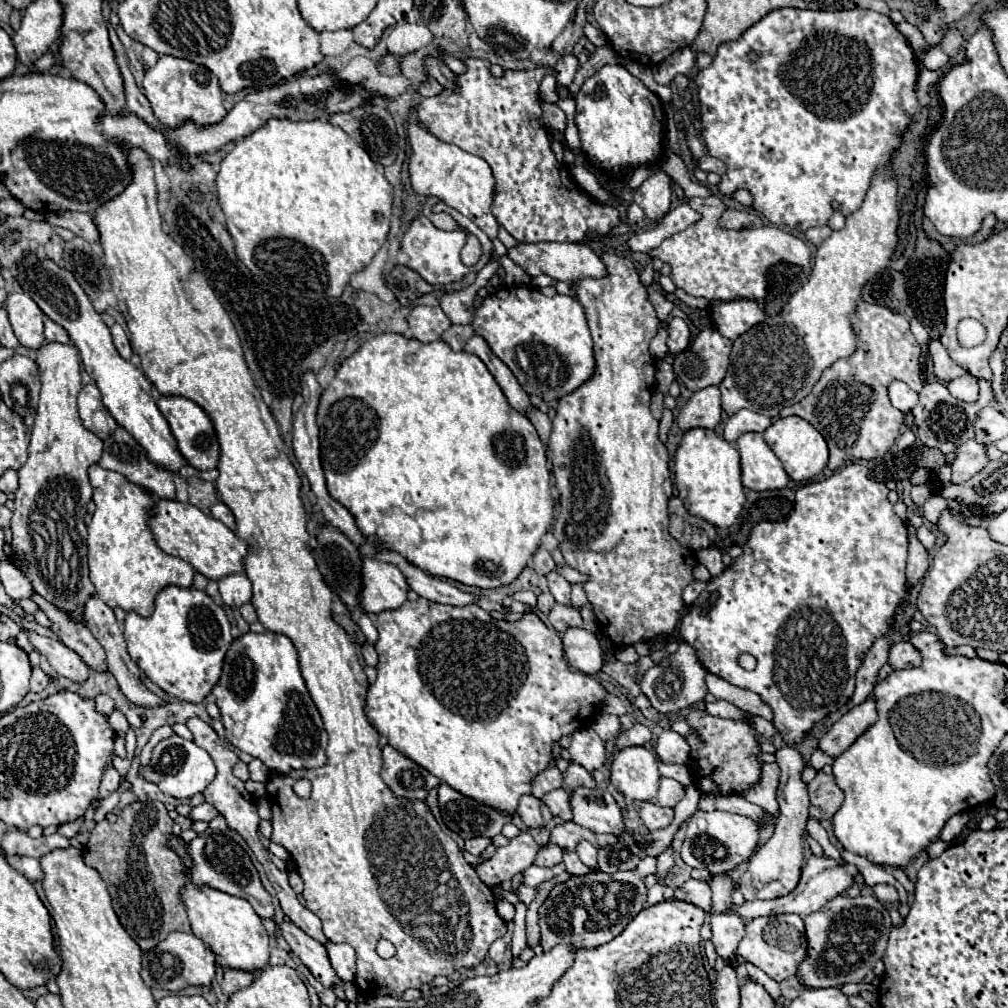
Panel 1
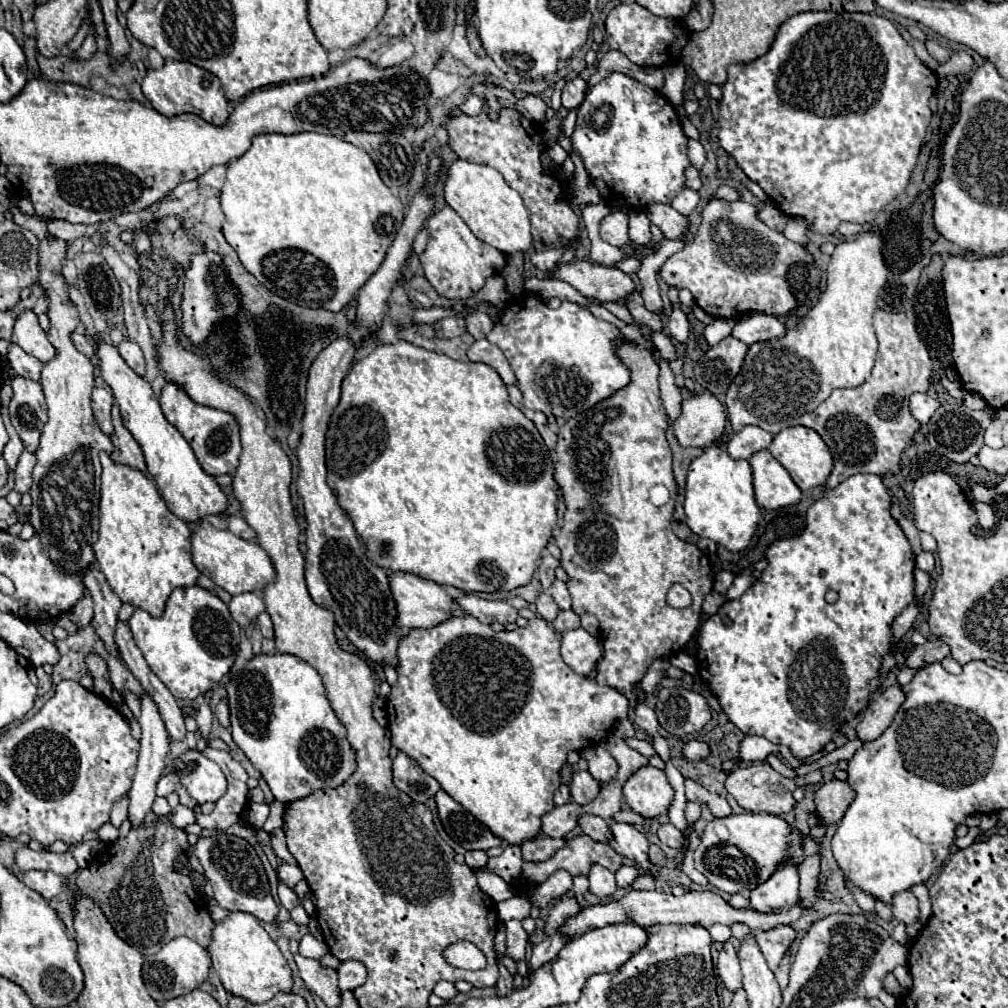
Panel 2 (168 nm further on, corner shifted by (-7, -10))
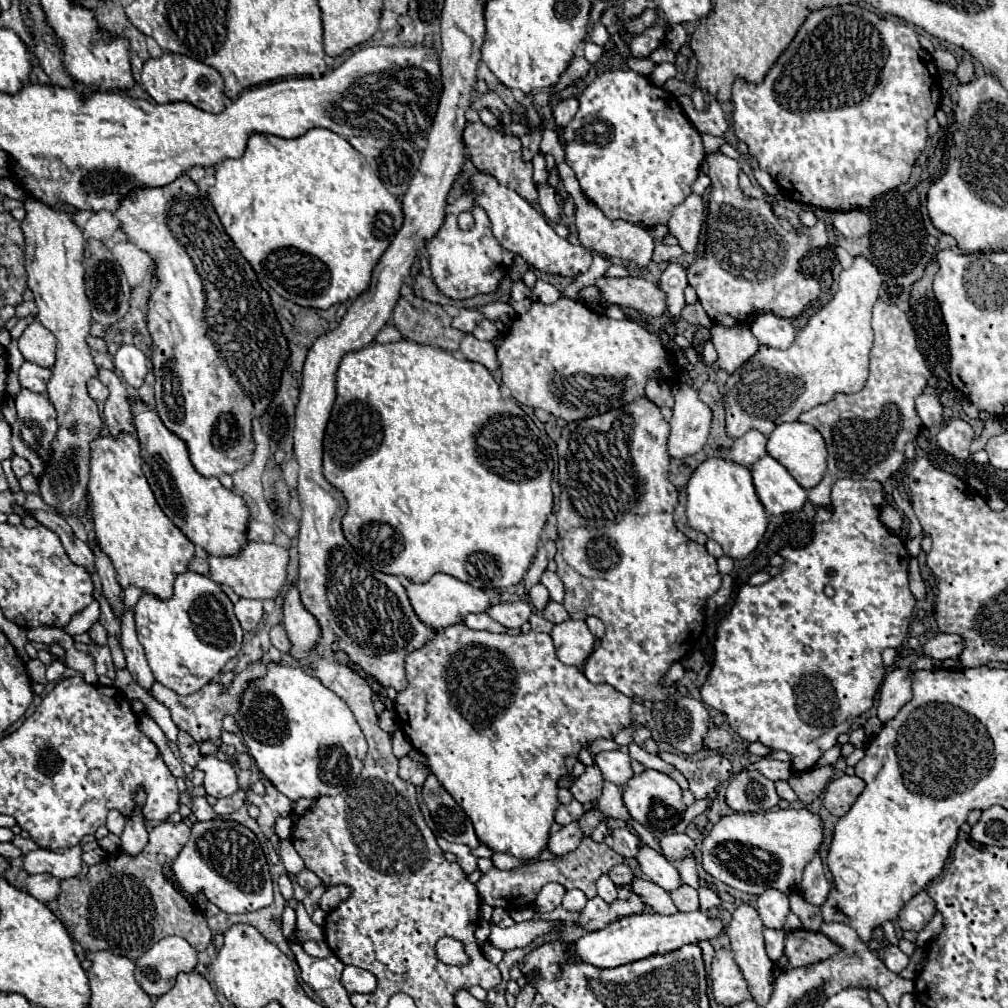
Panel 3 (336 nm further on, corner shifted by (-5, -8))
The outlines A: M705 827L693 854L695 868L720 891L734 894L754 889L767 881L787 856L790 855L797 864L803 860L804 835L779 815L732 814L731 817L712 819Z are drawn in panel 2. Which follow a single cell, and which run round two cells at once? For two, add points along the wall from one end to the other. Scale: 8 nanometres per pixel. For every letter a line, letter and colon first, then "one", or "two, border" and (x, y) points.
A: one

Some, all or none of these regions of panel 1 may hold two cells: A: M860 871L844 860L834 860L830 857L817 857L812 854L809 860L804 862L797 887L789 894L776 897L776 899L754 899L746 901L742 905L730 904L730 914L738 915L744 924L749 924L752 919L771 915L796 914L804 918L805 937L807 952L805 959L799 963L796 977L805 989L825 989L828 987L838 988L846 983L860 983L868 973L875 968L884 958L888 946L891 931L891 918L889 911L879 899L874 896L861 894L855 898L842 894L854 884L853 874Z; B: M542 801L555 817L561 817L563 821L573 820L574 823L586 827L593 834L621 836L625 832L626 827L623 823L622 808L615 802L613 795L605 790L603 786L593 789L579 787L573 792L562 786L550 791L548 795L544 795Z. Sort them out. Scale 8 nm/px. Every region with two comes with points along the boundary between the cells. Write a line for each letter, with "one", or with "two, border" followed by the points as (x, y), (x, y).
A: two, border (841, 894), (831, 898), (819, 910), (814, 910), (803, 917)
B: two, border (571, 792), (569, 804), (573, 819)

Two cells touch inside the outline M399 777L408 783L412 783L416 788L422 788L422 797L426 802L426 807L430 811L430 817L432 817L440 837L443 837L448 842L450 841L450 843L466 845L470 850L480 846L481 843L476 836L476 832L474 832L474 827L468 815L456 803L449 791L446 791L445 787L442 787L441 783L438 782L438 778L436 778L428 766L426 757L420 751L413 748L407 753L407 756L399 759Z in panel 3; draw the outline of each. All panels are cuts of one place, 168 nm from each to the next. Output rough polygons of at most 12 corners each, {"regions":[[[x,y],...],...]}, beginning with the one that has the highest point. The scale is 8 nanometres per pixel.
{"regions":[[[407,756],[424,766],[422,797],[438,835],[470,850],[481,843],[468,815],[438,782],[426,757]],[[409,756],[399,759],[399,777],[417,788],[425,783],[424,766]]]}

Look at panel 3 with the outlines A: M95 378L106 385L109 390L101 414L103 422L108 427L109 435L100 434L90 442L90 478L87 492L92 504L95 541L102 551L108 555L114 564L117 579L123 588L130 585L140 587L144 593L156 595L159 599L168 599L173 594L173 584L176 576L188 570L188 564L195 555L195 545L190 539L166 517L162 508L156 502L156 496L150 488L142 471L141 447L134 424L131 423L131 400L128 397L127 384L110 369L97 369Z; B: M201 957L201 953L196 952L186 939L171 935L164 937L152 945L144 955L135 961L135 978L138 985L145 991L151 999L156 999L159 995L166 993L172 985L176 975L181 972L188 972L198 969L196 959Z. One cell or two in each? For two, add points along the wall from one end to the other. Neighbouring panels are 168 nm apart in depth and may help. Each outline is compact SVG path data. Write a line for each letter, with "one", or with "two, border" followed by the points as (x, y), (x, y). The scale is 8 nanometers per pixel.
A: two, border (109, 434), (116, 436), (121, 431), (135, 434)
B: one

